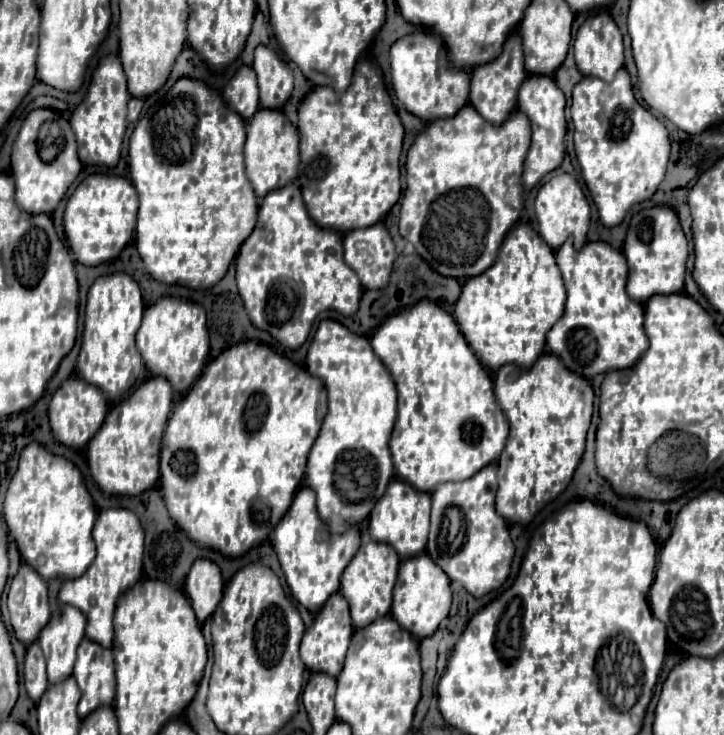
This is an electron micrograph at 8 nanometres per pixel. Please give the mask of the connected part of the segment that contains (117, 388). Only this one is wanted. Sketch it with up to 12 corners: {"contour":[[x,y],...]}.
{"contour":[[127,272],[89,288],[77,374],[109,398],[135,384],[145,302]]}

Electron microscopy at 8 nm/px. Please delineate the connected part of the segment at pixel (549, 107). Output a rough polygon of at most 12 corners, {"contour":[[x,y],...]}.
{"contour":[[531,74],[517,108],[533,138],[529,192],[565,154],[565,94],[553,76]]}

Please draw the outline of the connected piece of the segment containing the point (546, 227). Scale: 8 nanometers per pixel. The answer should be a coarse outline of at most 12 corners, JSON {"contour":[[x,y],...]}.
{"contour":[[559,172],[535,196],[551,248],[587,242],[591,208],[581,184]]}

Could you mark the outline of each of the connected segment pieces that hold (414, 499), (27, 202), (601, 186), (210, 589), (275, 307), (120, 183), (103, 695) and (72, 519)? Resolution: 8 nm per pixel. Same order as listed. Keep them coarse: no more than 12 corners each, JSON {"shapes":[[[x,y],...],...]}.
{"shapes":[[[393,478],[369,536],[401,558],[427,546],[431,494]],[[29,112],[13,144],[15,198],[27,212],[57,208],[83,168],[65,120],[65,146],[51,162],[39,128],[61,116]],[[625,68],[583,76],[571,118],[605,226],[661,184],[669,134]],[[197,558],[185,592],[199,622],[223,596],[219,566]],[[297,182],[263,196],[237,254],[251,322],[287,348],[363,294]],[[89,174],[65,206],[75,258],[119,256],[139,194],[125,176]],[[83,638],[73,668],[79,716],[115,698],[111,648]],[[27,444],[3,520],[45,580],[95,560],[79,468]]]}

